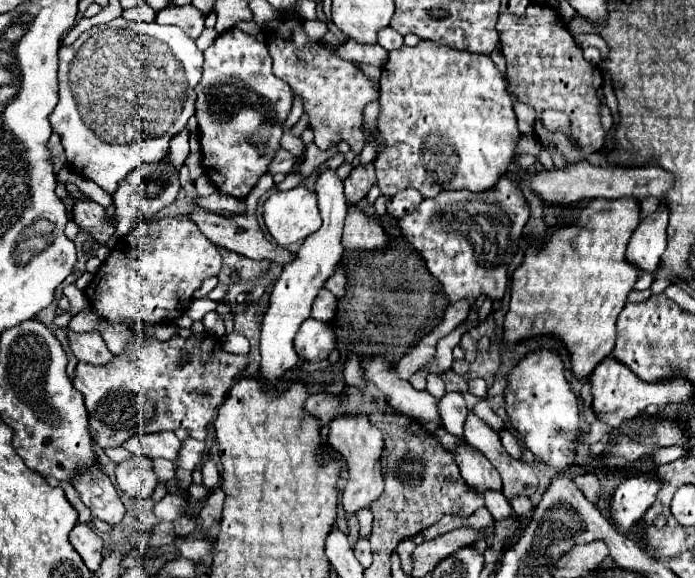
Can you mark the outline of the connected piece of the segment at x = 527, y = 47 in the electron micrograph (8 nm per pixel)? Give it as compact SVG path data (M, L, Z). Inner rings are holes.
M531 1L525 15L515 17L509 11L503 11L499 15L497 21L497 33L501 39L501 53L507 61L507 91L521 103L527 103L535 109L537 119L535 119L535 133L541 139L541 143L545 147L555 147L563 159L567 163L577 163L577 161L585 161L591 153L599 151L603 147L603 139L605 139L605 129L599 121L599 97L597 97L597 89L603 83L603 75L599 71L597 65L585 61L583 57L583 49L577 47L573 35L567 31L567 27L561 23L561 19L557 17L557 13L553 9L549 9L545 3L537 3ZM545 109L557 109L569 115L571 119L571 133L569 137L565 137L563 133L549 133L543 125L541 125L541 113Z

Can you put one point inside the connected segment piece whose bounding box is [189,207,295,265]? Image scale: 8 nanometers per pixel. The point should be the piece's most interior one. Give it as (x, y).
(240, 234)

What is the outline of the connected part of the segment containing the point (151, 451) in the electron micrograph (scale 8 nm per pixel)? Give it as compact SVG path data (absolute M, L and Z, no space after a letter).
M165 431L165 433L153 433L153 435L135 435L133 441L139 443L139 453L155 459L155 457L163 457L169 461L177 459L181 441L175 437L173 431Z

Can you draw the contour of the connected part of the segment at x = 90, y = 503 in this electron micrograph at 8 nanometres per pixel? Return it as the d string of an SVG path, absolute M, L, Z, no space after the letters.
M89 467L89 471L79 473L71 483L79 491L81 501L91 509L93 517L99 517L109 525L117 525L123 519L125 507L101 467Z

